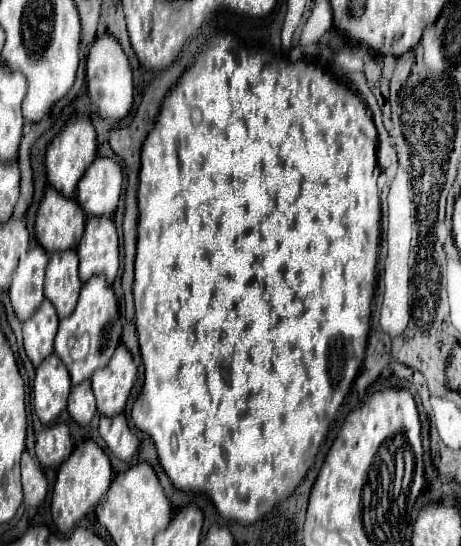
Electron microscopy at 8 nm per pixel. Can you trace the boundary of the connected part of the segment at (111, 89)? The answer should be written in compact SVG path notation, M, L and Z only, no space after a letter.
M105 32L103 36L97 36L89 48L87 56L87 92L91 96L91 102L97 106L99 114L103 118L121 120L129 114L133 106L133 72L131 64L119 44L119 40Z

